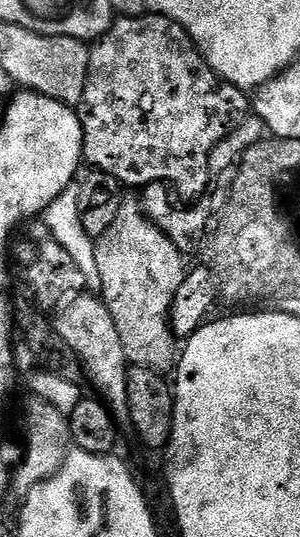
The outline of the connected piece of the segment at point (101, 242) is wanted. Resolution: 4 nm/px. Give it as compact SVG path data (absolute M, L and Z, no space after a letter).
M130 198L123 199L120 206L120 214L116 214L115 220L112 221L112 226L108 226L108 230L104 230L104 234L100 234L94 241L94 253L96 254L96 270L98 271L98 278L96 281L97 287L100 286L100 295L102 301L108 306L108 310L112 314L112 318L116 322L116 328L120 330L120 340L124 342L124 354L130 359L131 365L136 368L147 368L153 372L160 372L163 374L169 373L176 364L176 348L174 352L174 344L176 345L176 337L170 327L170 311L172 310L172 298L176 298L176 290L180 290L180 282L184 282L188 271L188 264L185 264L184 253L178 249L167 237L146 216L143 205L138 200L130 200Z

